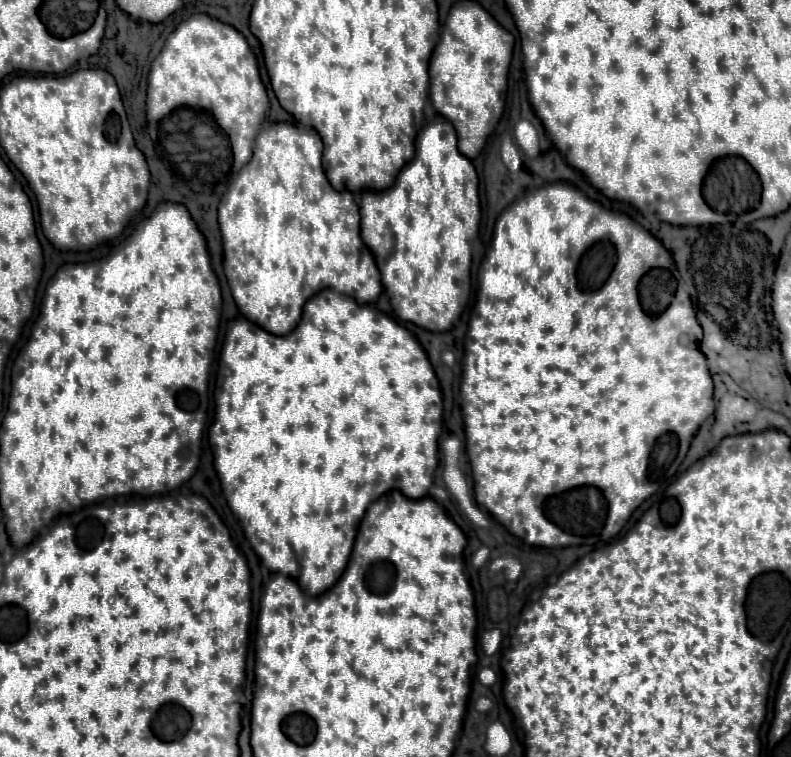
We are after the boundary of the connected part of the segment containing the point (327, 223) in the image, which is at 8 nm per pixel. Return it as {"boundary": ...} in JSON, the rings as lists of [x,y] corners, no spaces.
{"boundary":[[[282,122],[272,124],[266,130],[262,130],[258,134],[258,138],[256,138],[252,160],[240,170],[238,178],[228,184],[227,191],[222,200],[220,200],[220,206],[218,206],[218,224],[220,224],[222,248],[224,248],[224,274],[228,278],[232,296],[234,296],[234,300],[236,300],[238,310],[242,312],[242,316],[246,320],[262,326],[270,334],[284,336],[284,334],[292,332],[294,326],[298,324],[304,302],[310,300],[314,294],[318,294],[318,290],[324,290],[328,286],[332,290],[338,290],[342,294],[354,298],[358,304],[370,304],[370,302],[374,302],[378,298],[378,294],[382,292],[382,284],[380,284],[380,274],[378,274],[374,256],[372,256],[372,252],[360,240],[358,222],[360,222],[360,214],[358,214],[358,206],[354,204],[354,196],[350,192],[336,192],[330,186],[330,182],[326,180],[326,176],[324,176],[324,170],[322,170],[322,140],[320,140],[320,136],[318,136],[316,130],[302,130],[302,128],[294,126],[294,124],[282,124]]]}

